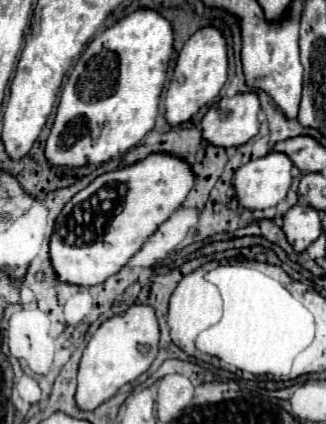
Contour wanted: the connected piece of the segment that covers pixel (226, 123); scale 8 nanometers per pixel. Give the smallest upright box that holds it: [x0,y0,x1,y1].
[202,91,260,149]

